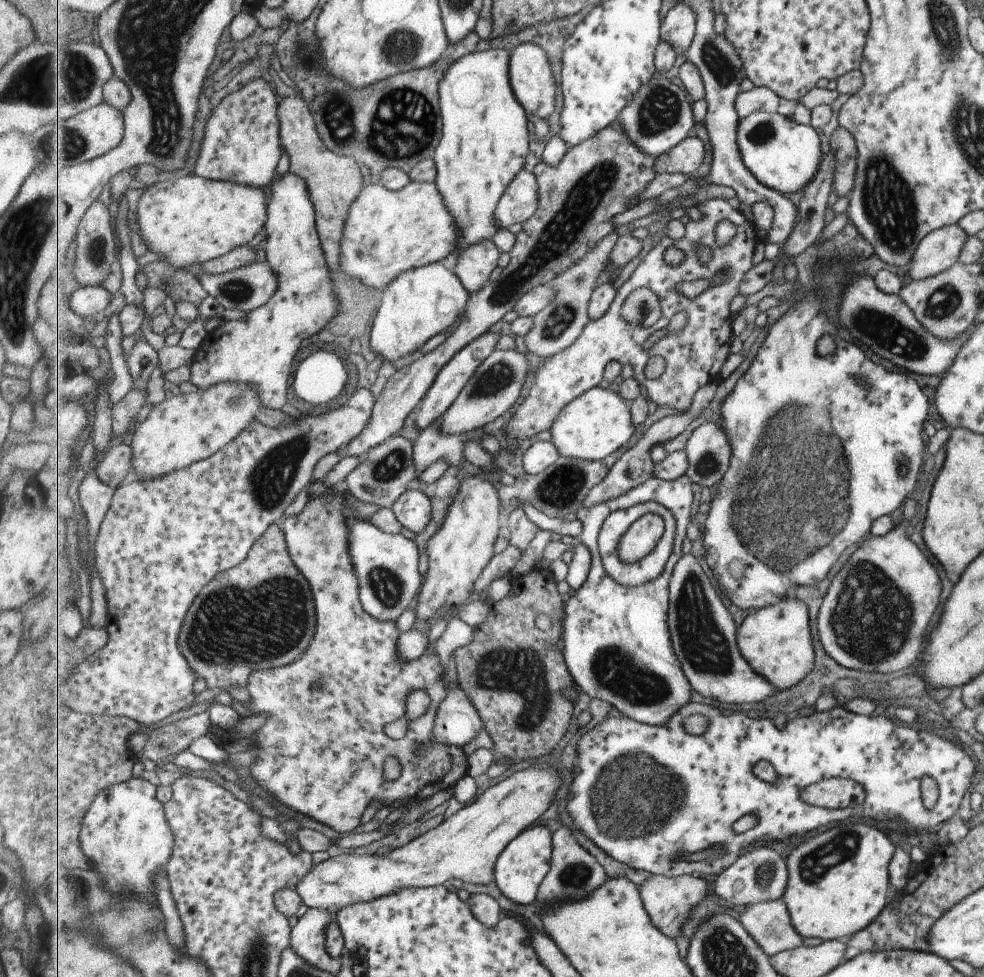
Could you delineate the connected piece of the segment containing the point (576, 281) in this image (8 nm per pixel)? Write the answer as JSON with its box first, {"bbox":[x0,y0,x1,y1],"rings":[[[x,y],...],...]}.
{"bbox":[523,231,619,358],"rings":[[[613,231],[587,257],[575,263],[571,269],[565,271],[551,282],[558,290],[558,293],[555,300],[545,310],[533,317],[534,329],[523,338],[529,351],[541,356],[541,358],[551,358],[575,344],[575,341],[581,336],[582,330],[590,321],[588,308],[595,290],[595,284],[597,284],[597,278],[605,270],[610,254],[617,246],[619,239],[619,234]]]}

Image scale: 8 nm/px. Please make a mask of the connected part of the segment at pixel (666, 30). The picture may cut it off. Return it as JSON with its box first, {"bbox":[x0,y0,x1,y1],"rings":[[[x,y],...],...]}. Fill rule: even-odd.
{"bbox":[662,3,696,56],"rings":[[[687,3],[676,4],[662,22],[662,40],[685,56],[696,35],[696,14]]]}

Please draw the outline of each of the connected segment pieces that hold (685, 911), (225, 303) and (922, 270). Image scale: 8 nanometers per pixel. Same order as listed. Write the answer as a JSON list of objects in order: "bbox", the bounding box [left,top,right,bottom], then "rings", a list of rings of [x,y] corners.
[{"bbox":[640,874,714,939],"rings":[[[697,874],[681,876],[651,875],[640,886],[640,893],[652,921],[659,927],[659,930],[663,934],[676,939],[682,932],[687,920],[689,920],[691,909],[695,909],[710,895],[714,895],[714,890],[713,882],[708,882]]]},{"bbox":[198,261,278,314],"rings":[[[267,261],[245,265],[244,267],[216,275],[203,273],[198,277],[204,286],[205,292],[217,300],[220,308],[241,310],[241,312],[247,314],[267,304],[269,299],[275,294],[275,291],[278,290],[278,276]]]},{"bbox":[905,224,968,280],"rings":[[[956,224],[947,225],[926,234],[917,245],[905,268],[908,280],[924,279],[944,271],[957,262],[968,234]]]}]

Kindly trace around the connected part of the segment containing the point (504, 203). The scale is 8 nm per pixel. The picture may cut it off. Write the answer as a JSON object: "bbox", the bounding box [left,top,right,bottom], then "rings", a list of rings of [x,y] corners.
{"bbox":[496,169,540,228],"rings":[[[523,169],[507,187],[506,194],[500,200],[496,211],[499,228],[511,224],[527,222],[538,210],[540,201],[540,184],[534,171]]]}

